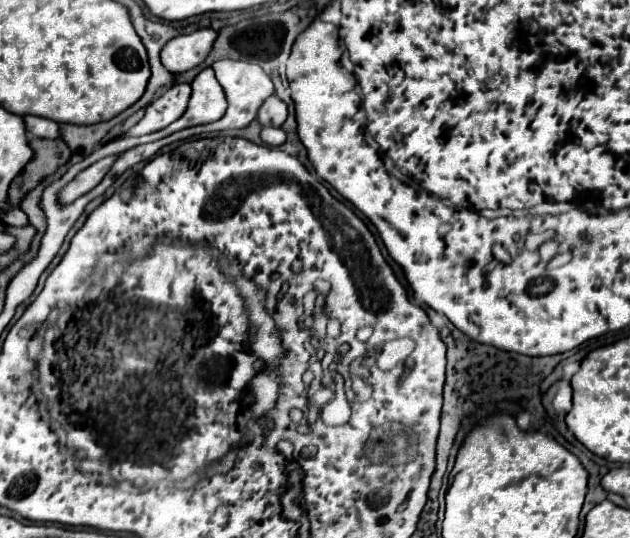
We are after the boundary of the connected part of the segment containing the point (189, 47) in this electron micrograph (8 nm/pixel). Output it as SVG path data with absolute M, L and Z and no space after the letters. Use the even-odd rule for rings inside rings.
M199 29L191 35L179 35L163 47L161 61L171 73L185 73L199 67L211 53L215 37L217 33L213 29Z

